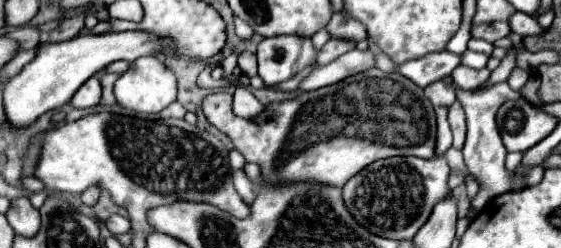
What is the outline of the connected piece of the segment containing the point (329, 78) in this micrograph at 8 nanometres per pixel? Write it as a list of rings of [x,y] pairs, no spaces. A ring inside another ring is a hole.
[[[353,48],[345,54],[341,54],[331,64],[313,68],[313,72],[299,84],[299,90],[309,92],[309,90],[323,88],[323,86],[331,86],[331,84],[337,84],[337,82],[353,76],[353,74],[365,72],[373,66],[375,66],[375,54],[371,50]]]

